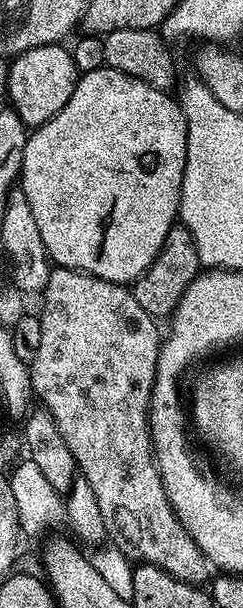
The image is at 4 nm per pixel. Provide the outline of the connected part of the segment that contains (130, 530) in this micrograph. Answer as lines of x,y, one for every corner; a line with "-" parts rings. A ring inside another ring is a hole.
51,269
50,278
46,282
46,289
41,298
46,307
40,310
40,317
42,319
40,324
40,348
36,348
36,356
33,362
29,363
32,388
36,398
42,401
39,403
50,413
52,420
56,422
56,428
60,428
60,436
64,436
64,444
68,444
68,452
72,452
74,457
77,473
84,480
88,480
89,486
92,487
92,492
96,492
96,504
100,504
100,516
104,516
109,533
113,537
115,534
123,542
121,545
134,558
135,556
138,557
137,561
139,563
147,562
152,564
156,568
160,568
164,572
168,572
185,582
195,584
209,583
212,578
211,564
204,556
204,552
200,552
196,540
192,540
192,536
188,536
184,524
180,524
180,520
164,492
162,481
160,480
160,472
154,462
154,445
150,439
150,397
152,396
152,384
156,380
156,360
158,359
158,348
160,345
159,323
148,312
144,312
144,308
140,308
140,304
136,304
136,296
133,289
116,282
100,280
96,276
84,273
83,270

